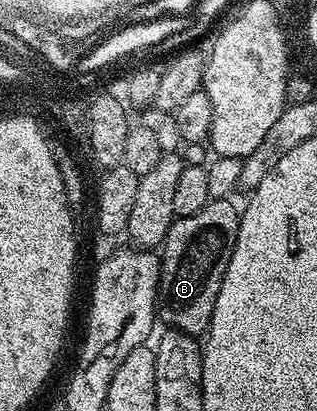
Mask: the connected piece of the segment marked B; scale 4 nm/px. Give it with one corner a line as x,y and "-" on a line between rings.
211,199
198,214
173,220
159,253
160,289
156,291
156,311
161,325
197,338
207,333
214,302
238,238
241,209
232,203
231,199

